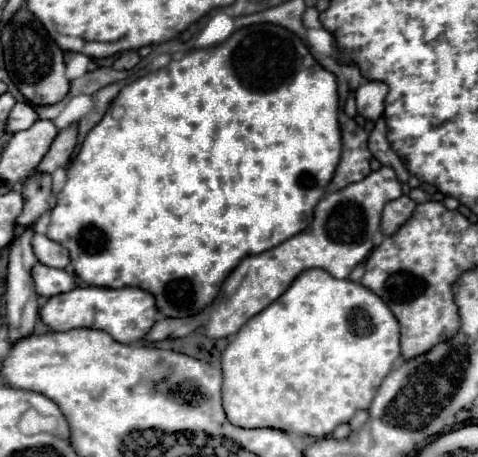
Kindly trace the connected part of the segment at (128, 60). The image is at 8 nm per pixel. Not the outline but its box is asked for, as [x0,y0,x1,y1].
[113,51,141,70]

